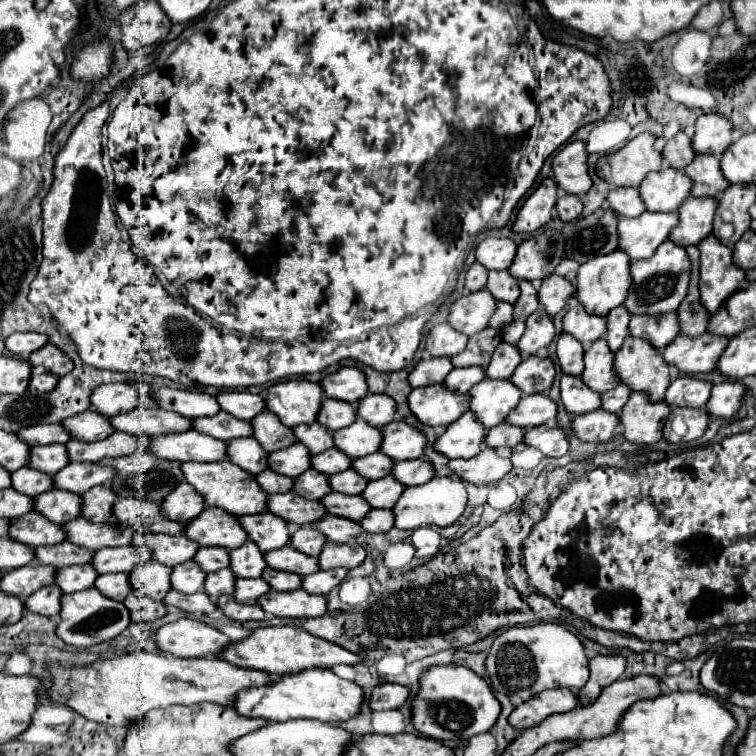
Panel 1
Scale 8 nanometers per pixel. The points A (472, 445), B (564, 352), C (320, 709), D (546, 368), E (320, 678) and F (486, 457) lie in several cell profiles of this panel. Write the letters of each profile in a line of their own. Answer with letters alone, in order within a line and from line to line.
A
B
C E
D
F

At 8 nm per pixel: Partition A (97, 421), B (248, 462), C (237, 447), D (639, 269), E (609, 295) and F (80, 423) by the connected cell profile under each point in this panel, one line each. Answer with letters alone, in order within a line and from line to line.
A F
B C
D
E

